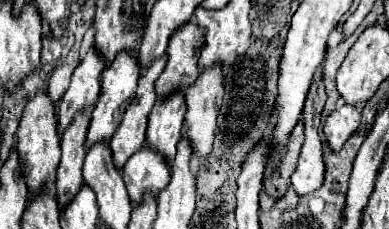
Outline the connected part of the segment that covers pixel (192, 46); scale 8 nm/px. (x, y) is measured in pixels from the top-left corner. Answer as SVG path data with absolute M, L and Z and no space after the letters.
M193 22L183 24L179 32L173 34L173 40L169 40L169 46L167 46L169 62L163 74L155 82L157 96L161 100L171 92L179 90L181 86L185 86L183 74L187 74L187 86L193 84L193 80L197 80L199 76L197 60L199 60L201 48L203 48L203 36L197 24Z

